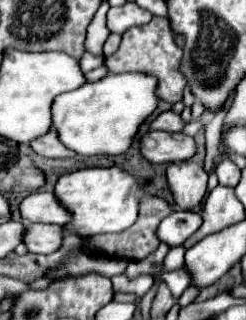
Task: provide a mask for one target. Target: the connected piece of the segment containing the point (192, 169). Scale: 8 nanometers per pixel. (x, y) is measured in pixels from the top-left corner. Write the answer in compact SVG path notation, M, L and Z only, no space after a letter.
M171 163L167 167L167 183L171 187L177 209L191 209L207 195L207 173L199 163Z

